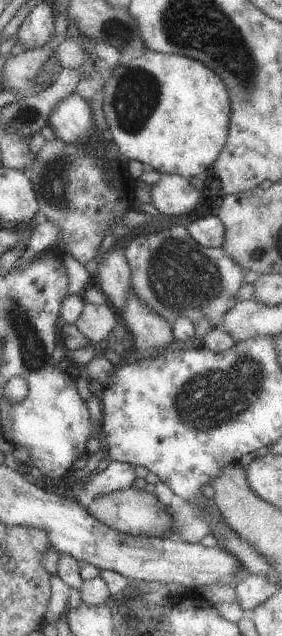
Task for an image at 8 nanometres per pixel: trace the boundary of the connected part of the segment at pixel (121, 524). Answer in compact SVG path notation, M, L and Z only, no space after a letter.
M133 486L96 498L88 506L87 511L101 524L126 535L175 539L173 534L173 516L169 508L170 506L160 503L154 492L135 489Z

